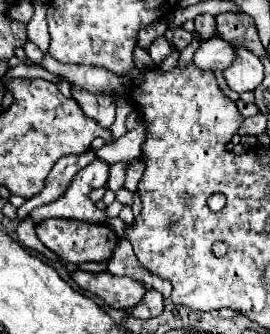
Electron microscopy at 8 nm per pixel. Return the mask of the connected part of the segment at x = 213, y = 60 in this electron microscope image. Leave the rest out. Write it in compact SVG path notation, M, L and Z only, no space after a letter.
M215 36L211 40L201 42L201 46L197 48L197 52L193 56L193 62L197 66L209 68L209 70L225 70L233 64L233 60L237 56L237 48L239 48L237 44Z

